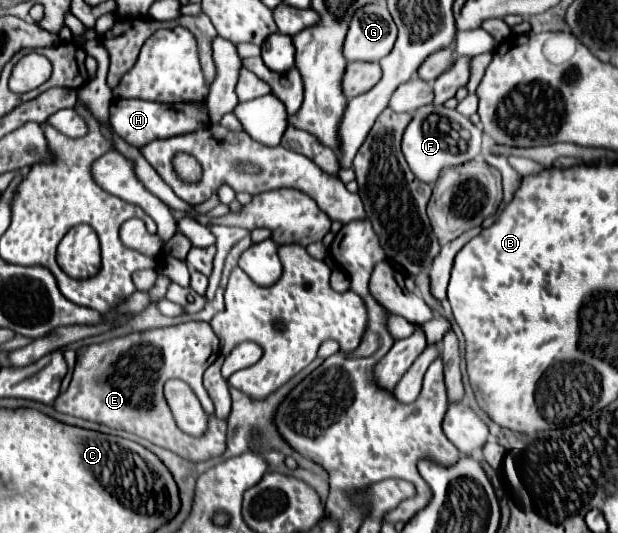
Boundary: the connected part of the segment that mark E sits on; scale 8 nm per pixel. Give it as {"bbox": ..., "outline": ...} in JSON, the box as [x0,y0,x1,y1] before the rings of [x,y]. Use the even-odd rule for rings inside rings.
{"bbox":[53,322,227,462],"outline":[[[185,322],[167,328],[133,332],[101,344],[85,346],[77,352],[75,376],[61,396],[53,402],[57,412],[83,420],[99,422],[109,428],[133,432],[161,448],[175,452],[191,462],[217,458],[225,452],[227,422],[213,416],[215,406],[203,388],[203,372],[219,350],[219,338],[207,322]],[[171,378],[185,380],[197,394],[211,424],[203,436],[189,436],[177,428],[163,396],[163,384]]]}

